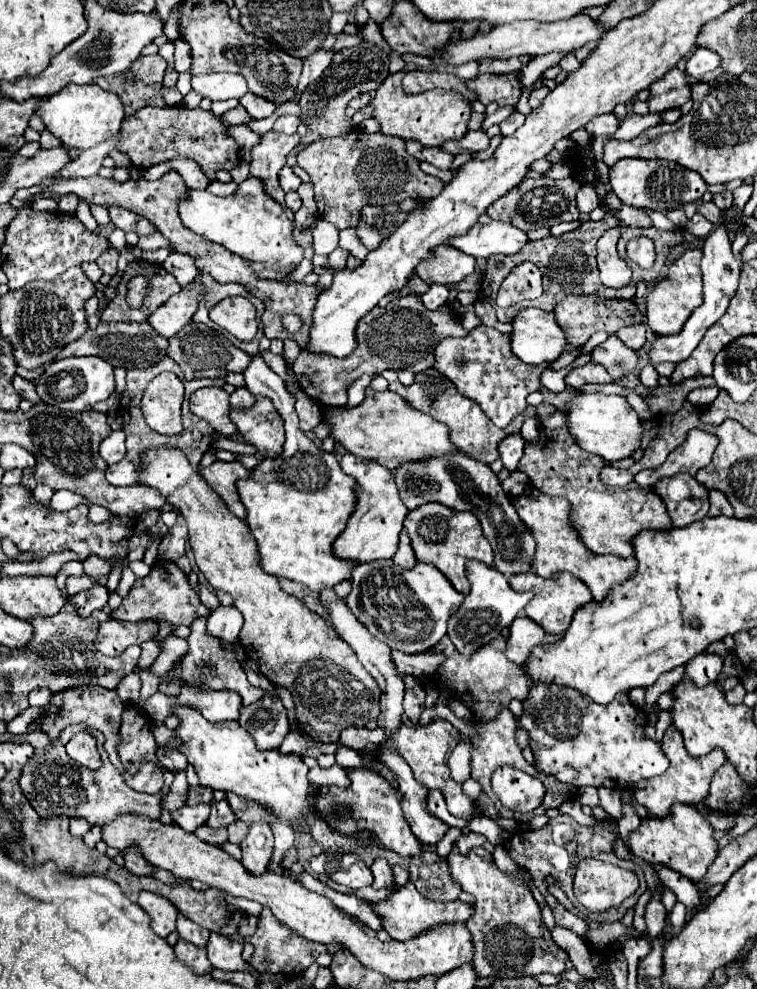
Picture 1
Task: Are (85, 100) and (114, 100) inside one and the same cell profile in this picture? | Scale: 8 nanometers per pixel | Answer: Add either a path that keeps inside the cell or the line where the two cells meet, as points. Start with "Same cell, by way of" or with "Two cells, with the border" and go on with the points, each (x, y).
Same cell, by way of (100, 102)

